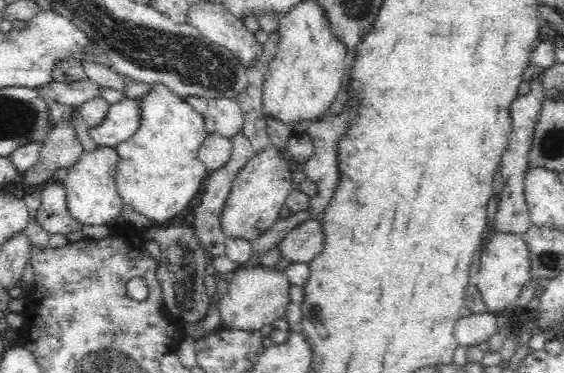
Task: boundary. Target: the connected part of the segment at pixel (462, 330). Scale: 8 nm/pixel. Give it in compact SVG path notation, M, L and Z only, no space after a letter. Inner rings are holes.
M472 313L460 317L454 326L454 336L460 346L474 346L488 341L498 330L495 313Z

